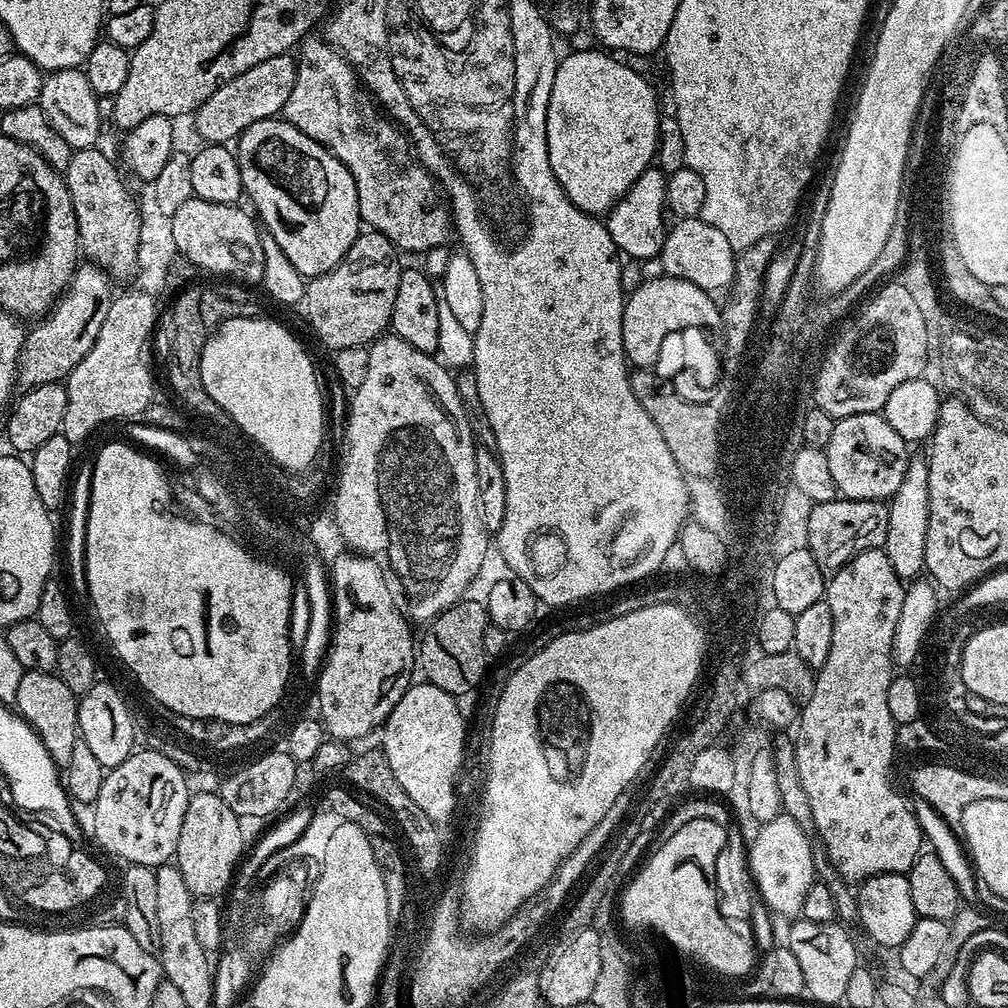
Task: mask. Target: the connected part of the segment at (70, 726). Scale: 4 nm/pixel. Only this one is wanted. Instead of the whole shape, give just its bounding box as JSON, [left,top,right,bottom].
[14,672,80,768]

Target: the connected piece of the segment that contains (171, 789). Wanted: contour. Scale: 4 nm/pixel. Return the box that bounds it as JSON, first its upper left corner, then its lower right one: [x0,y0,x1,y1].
[91,750,190,869]

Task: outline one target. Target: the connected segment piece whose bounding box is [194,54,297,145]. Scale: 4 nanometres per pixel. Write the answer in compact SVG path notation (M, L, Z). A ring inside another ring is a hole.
M291 55L271 56L266 58L266 62L258 62L258 66L250 66L246 74L238 74L230 82L218 86L218 90L214 90L214 94L210 94L210 98L206 98L194 113L196 132L201 141L227 145L240 137L245 128L254 126L254 122L279 117L293 89L296 65L297 61Z

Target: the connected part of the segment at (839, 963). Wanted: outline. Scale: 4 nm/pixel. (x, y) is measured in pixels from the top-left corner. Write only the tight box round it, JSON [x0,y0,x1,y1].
[786,918,858,1004]

